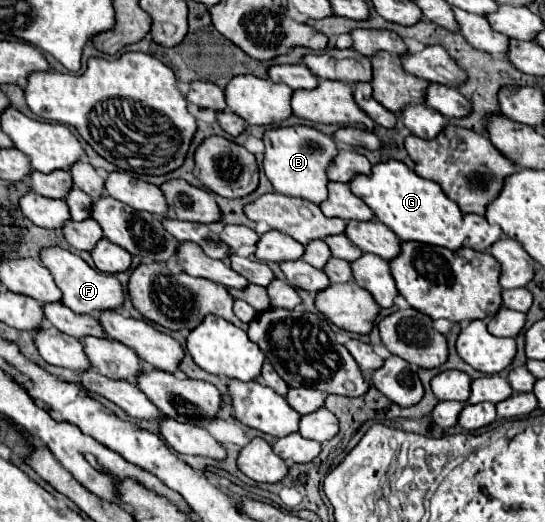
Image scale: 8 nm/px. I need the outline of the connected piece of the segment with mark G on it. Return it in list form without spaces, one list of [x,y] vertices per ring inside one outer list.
[[[400,160],[378,162],[372,166],[370,174],[354,174],[350,180],[350,190],[374,212],[374,218],[394,230],[402,242],[414,240],[432,246],[444,246],[448,250],[458,250],[464,246],[468,234],[464,230],[462,212],[456,202],[446,198],[436,182],[420,178]]]

